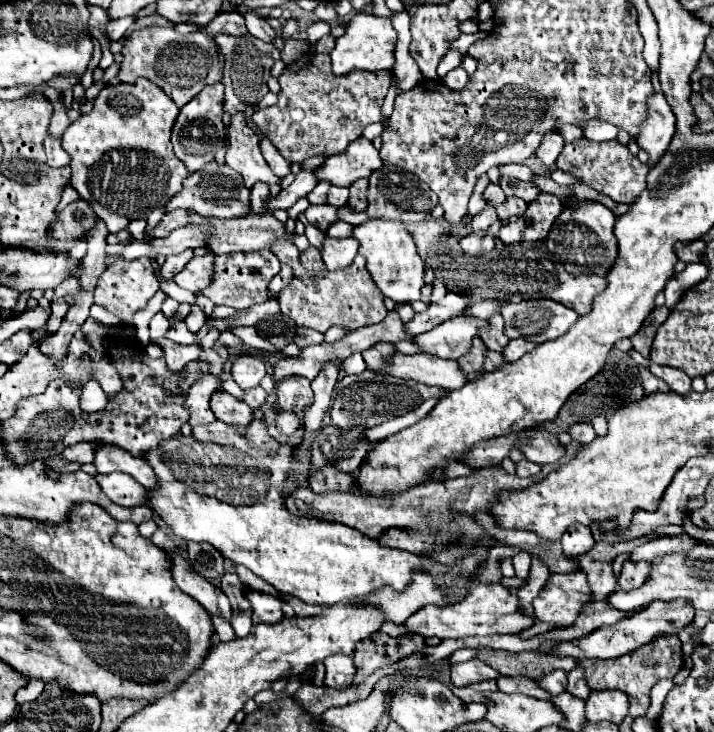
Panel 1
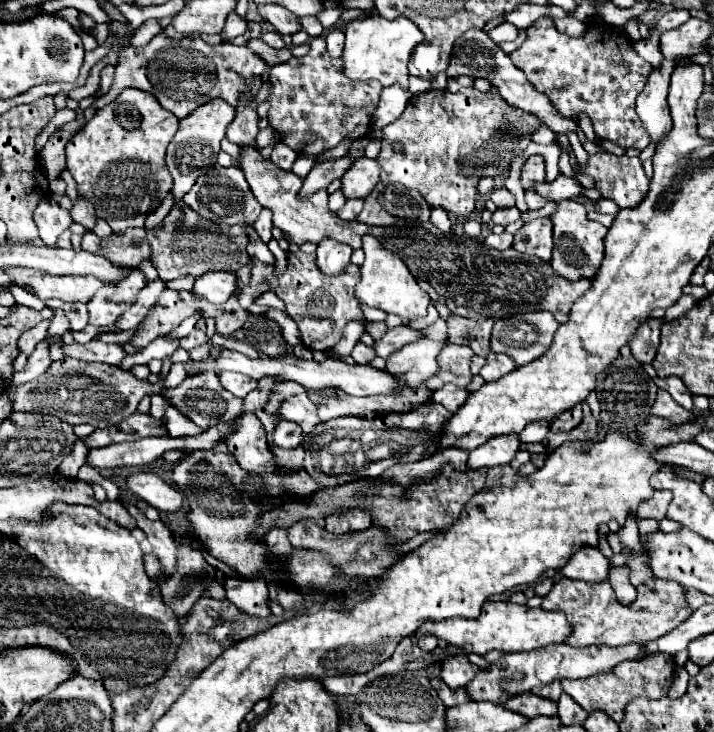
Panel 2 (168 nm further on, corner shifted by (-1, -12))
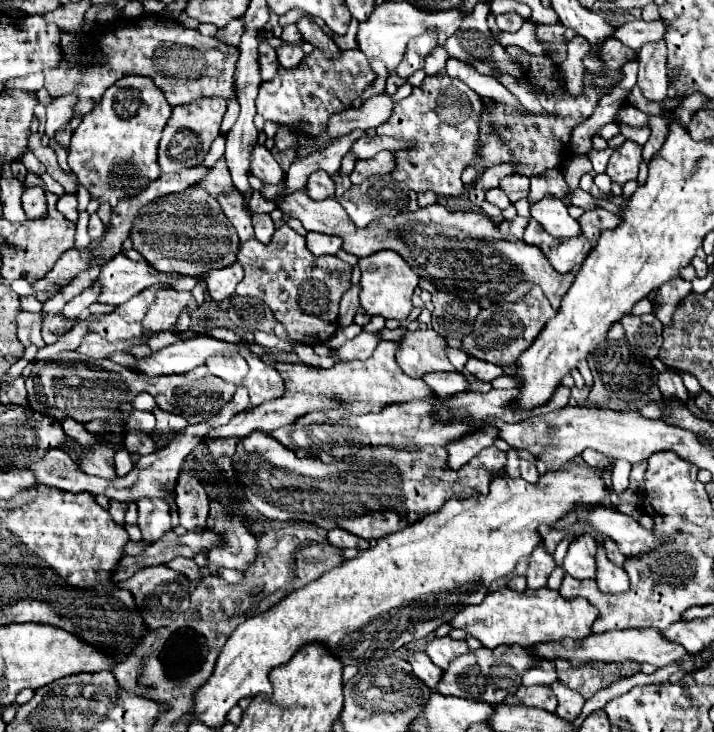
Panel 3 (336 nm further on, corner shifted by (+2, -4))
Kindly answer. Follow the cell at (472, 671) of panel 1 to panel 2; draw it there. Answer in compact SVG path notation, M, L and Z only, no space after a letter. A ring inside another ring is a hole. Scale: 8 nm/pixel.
M452 654L440 660L440 678L450 688L466 686L478 672L478 666L468 660L464 654Z

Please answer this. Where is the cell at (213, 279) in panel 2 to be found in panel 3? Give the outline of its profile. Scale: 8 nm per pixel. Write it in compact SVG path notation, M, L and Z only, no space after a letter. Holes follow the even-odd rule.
M235 262L227 268L207 272L205 282L207 282L207 290L209 290L211 298L215 302L219 302L219 300L229 298L229 296L235 294L235 286L241 278L243 278L243 268L239 266L239 262Z

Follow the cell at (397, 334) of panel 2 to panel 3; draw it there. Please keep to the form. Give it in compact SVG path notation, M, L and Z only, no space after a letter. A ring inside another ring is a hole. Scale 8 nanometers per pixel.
M363 330L357 338L349 340L347 344L343 344L343 348L339 348L339 356L343 362L349 360L359 360L359 358L367 358L375 352L377 344L381 342L381 334L379 332L367 332Z

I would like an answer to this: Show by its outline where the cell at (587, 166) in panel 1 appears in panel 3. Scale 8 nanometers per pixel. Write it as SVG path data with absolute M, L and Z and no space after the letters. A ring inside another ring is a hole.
M625 140L609 158L607 164L607 176L615 182L615 184L625 184L629 180L637 178L637 170L639 170L639 162L641 162L641 146Z

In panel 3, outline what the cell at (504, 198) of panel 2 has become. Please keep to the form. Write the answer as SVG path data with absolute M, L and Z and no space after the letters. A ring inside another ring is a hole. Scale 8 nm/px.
M515 174L515 176L507 176L501 180L499 188L509 196L511 202L517 202L521 198L527 198L527 192L529 192L529 178L527 176L521 176L521 174Z

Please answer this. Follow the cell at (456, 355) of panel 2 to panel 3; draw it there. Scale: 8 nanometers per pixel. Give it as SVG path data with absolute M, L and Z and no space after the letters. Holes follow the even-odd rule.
M425 328L407 332L397 352L397 364L411 378L421 378L421 374L435 370L449 372L455 368L447 358L447 350L447 340L439 336L435 330Z

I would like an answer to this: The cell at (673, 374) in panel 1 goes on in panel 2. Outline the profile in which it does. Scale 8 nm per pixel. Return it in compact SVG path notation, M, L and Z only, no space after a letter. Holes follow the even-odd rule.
M668 376L668 378L654 378L654 384L662 390L666 390L678 404L682 404L686 410L692 410L692 394L688 392L686 384L678 380L678 376Z

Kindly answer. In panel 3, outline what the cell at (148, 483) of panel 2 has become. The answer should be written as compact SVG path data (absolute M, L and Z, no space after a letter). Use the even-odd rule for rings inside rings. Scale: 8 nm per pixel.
M181 474L175 484L175 504L183 518L183 528L193 530L205 526L209 516L209 498L203 484L191 474Z

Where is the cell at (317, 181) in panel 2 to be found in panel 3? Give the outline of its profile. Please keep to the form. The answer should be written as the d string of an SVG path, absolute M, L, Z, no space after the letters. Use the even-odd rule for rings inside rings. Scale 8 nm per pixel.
M375 136L375 138L359 138L357 142L353 142L351 146L351 154L355 158L371 158L375 154L379 154L381 150L393 150L393 148L403 148L405 144L401 140L395 140L395 138L381 138L381 136Z

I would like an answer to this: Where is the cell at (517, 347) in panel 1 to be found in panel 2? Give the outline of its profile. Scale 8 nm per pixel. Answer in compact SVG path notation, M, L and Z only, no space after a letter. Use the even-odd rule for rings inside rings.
M488 354L486 356L486 366L480 370L480 376L486 382L494 382L500 376L512 372L514 368L516 368L516 364L506 354Z

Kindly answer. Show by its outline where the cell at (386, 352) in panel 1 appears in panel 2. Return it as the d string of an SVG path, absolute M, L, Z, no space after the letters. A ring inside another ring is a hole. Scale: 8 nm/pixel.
M358 342L358 344L354 346L354 350L352 350L350 356L356 360L356 364L368 364L368 362L374 358L374 350L372 350L370 346Z

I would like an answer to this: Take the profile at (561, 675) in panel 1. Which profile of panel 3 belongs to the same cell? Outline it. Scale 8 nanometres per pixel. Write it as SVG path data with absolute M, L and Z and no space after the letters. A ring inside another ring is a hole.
M531 668L531 672L527 676L523 676L523 686L533 686L533 684L541 684L541 686L551 686L557 680L557 672L555 668Z

